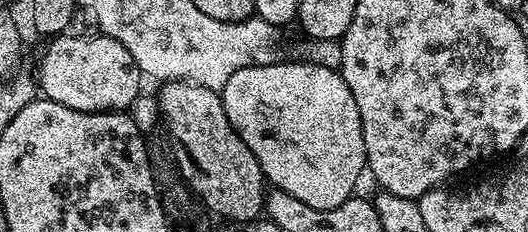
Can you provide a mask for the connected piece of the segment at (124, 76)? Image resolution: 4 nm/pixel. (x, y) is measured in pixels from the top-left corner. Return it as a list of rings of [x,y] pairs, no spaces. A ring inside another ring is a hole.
[[[57,36],[40,60],[38,88],[45,100],[56,100],[70,110],[83,112],[124,112],[140,96],[142,73],[130,58],[130,50],[114,38],[96,36]]]

